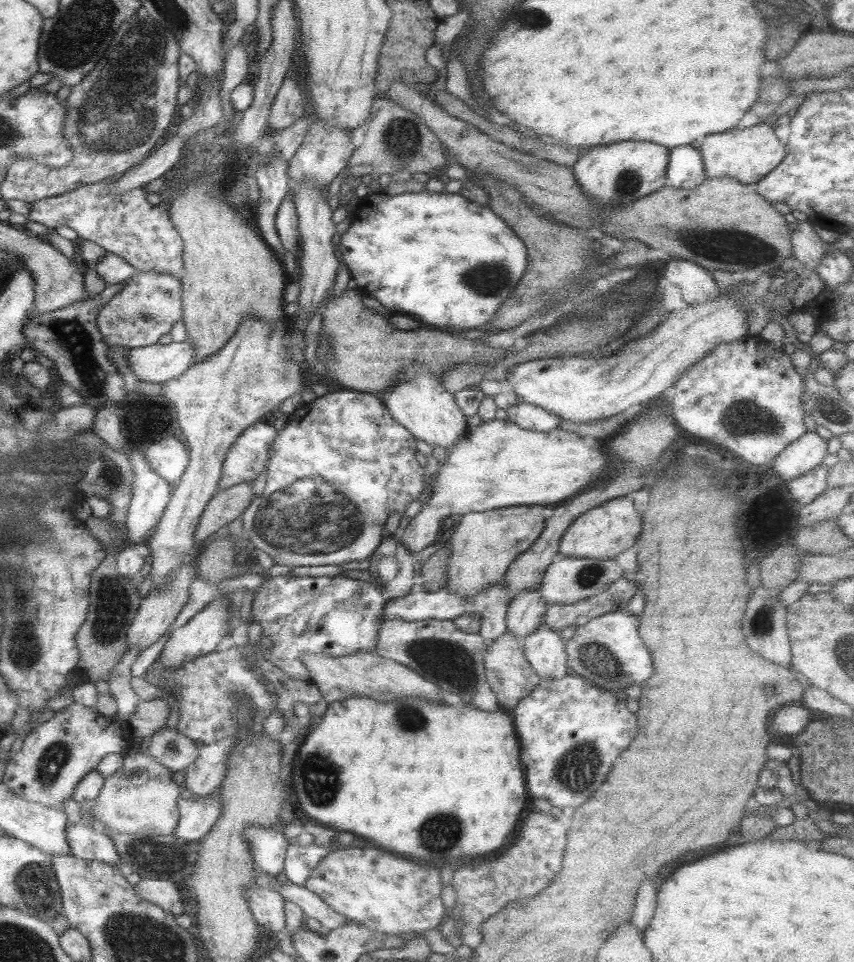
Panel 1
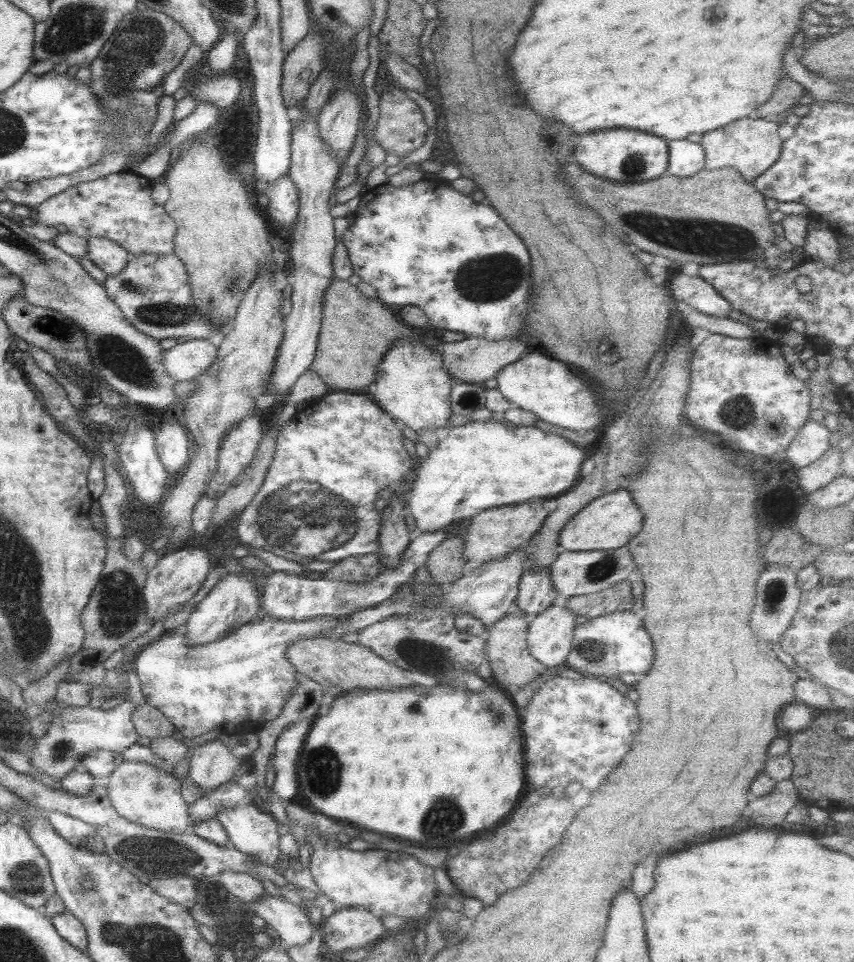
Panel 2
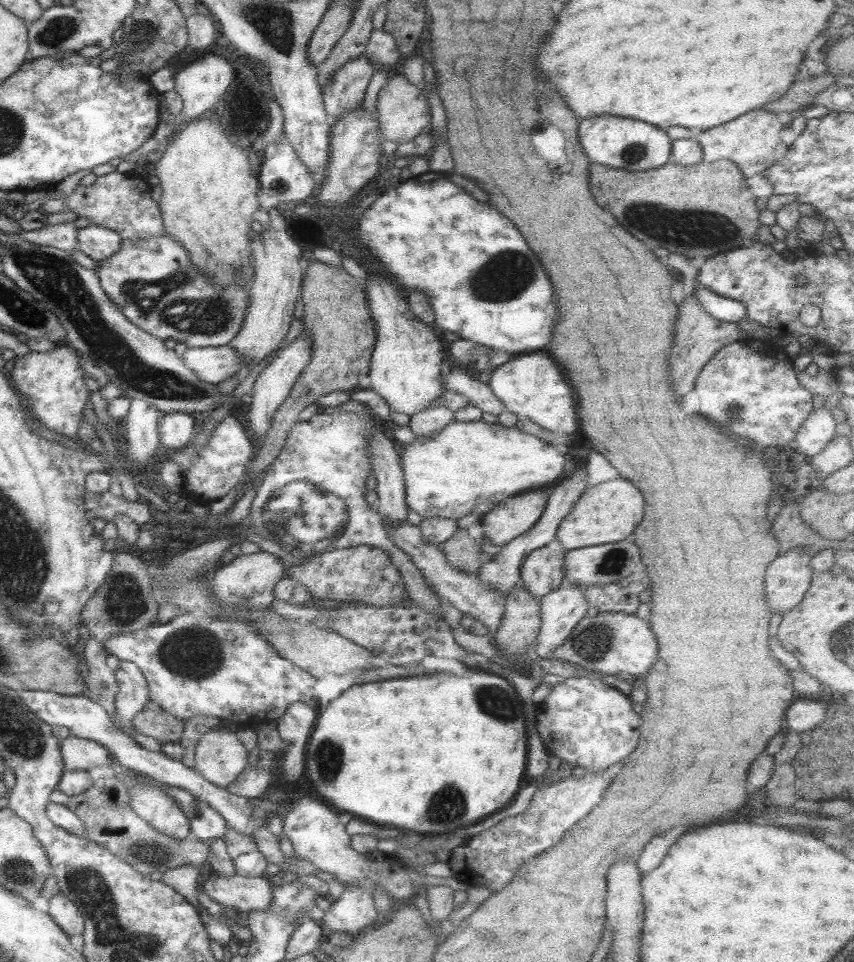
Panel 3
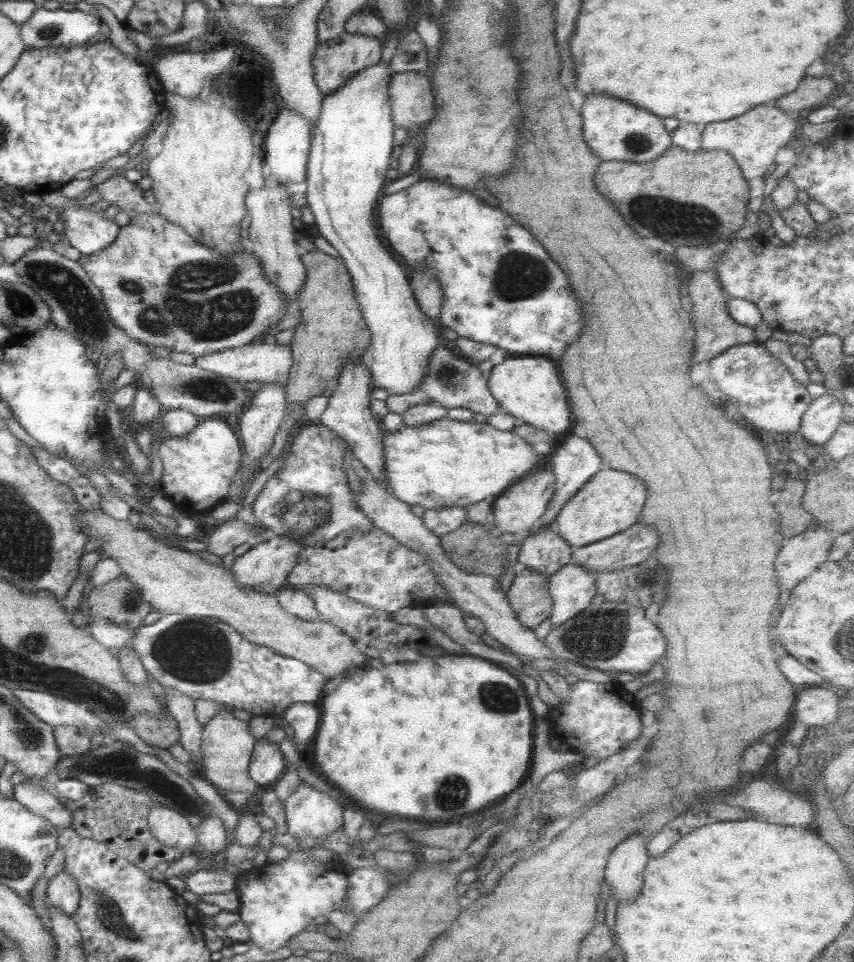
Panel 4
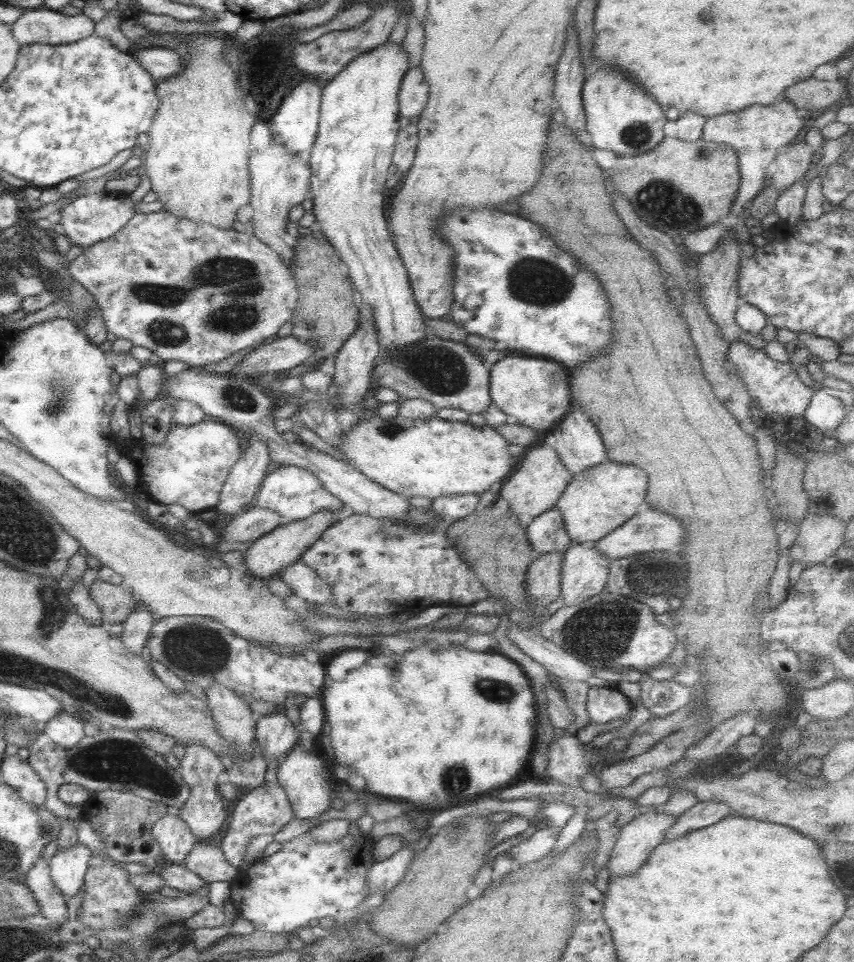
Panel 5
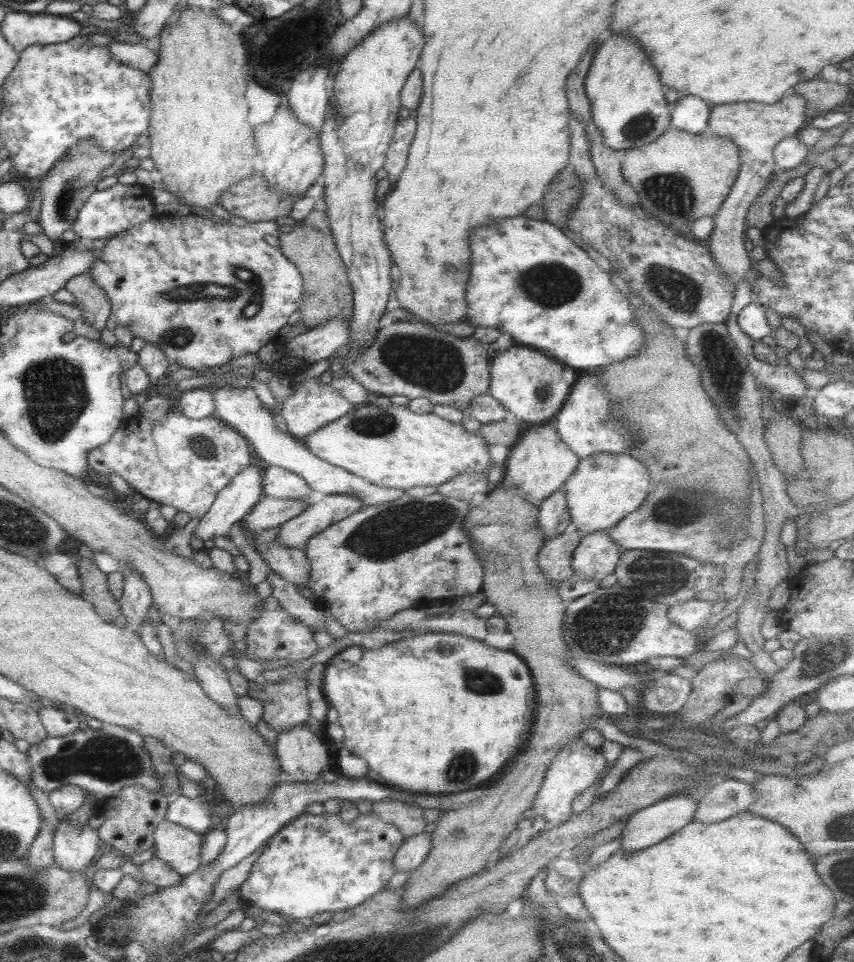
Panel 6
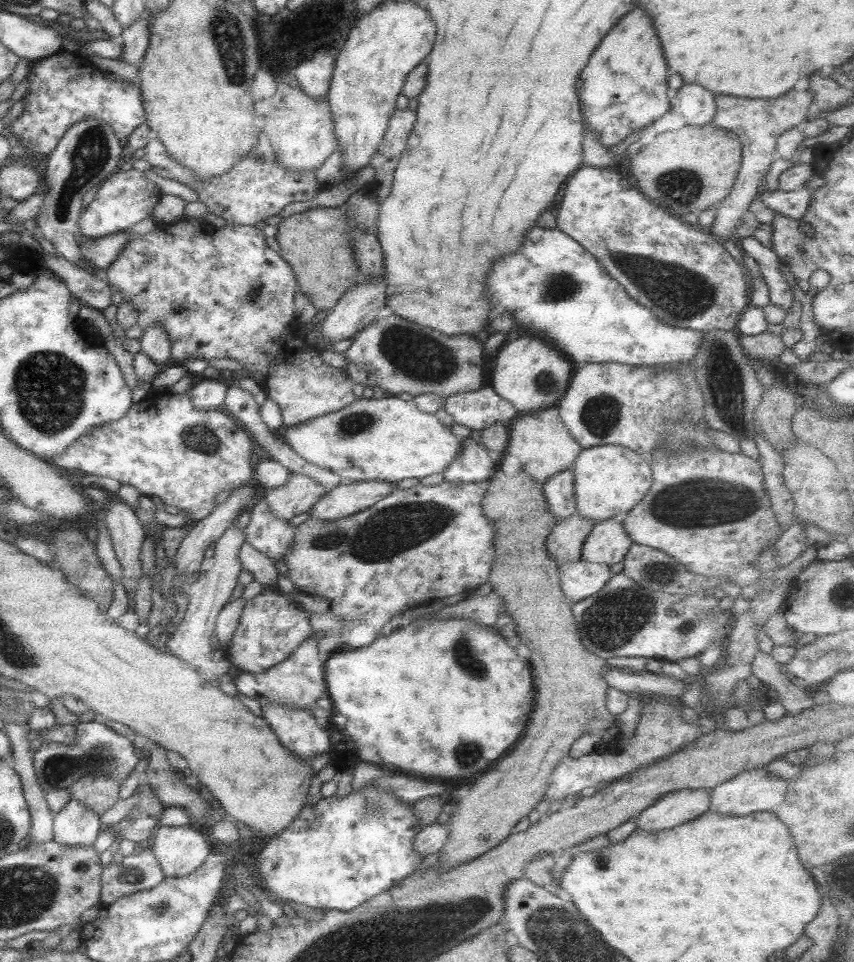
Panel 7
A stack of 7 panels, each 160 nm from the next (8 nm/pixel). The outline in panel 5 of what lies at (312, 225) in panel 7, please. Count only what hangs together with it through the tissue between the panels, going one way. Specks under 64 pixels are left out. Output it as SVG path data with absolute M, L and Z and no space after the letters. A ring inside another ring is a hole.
M312 227L309 235L299 236L292 250L289 268L297 284L297 304L288 320L291 323L290 335L301 342L309 340L314 344L315 354L306 363L315 362L314 369L317 369L324 359L336 356L340 346L355 332L360 317L352 302L354 290L348 282L346 267L319 230Z

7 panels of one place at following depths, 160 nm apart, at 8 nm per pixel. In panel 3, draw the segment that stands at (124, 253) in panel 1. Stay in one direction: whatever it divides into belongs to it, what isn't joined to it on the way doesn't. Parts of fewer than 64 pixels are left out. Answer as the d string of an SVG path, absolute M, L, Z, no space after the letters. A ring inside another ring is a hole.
M111 169L109 174L94 178L92 184L77 185L68 196L48 199L43 204L43 215L57 212L73 212L77 218L86 218L95 226L114 231L122 240L155 237L164 234L158 204L150 197L151 186L135 174L119 173Z

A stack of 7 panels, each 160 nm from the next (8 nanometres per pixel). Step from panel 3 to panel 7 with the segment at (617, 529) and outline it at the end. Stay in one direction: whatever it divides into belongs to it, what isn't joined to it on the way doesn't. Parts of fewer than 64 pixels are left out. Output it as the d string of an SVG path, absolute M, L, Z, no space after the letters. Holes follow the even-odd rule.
M609 444L581 449L570 471L573 477L575 510L593 525L629 512L643 498L652 481L647 461L625 446Z

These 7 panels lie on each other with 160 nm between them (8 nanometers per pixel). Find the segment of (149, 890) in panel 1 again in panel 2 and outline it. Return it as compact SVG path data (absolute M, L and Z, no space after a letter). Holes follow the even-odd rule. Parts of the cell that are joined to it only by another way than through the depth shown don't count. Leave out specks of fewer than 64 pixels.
M173 876L150 880L148 885L161 898L166 898L169 902L188 909L195 904L194 883L195 879L188 876Z

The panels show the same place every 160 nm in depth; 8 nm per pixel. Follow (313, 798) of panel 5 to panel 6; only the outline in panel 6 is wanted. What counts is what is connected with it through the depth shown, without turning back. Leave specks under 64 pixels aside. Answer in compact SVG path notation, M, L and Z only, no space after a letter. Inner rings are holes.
M297 724L297 726L279 732L275 736L275 758L281 767L284 779L299 784L308 784L319 779L323 766L329 764L327 746L323 746L319 737L314 732L309 731L305 724Z

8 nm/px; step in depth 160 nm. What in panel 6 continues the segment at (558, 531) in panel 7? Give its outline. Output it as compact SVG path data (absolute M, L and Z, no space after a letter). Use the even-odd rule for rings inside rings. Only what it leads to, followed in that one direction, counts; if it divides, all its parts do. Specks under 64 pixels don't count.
M569 523L561 534L544 539L536 562L547 582L557 585L572 575L571 555L580 538L575 527Z

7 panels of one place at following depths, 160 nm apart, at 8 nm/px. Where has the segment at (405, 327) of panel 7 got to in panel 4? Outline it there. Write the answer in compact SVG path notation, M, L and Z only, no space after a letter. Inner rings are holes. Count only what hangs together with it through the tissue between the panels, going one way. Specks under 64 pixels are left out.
M436 347L427 361L426 377L416 386L422 390L431 402L449 408L464 408L474 414L483 414L488 417L498 409L497 401L490 395L486 380L481 375L476 364L457 356L445 347Z

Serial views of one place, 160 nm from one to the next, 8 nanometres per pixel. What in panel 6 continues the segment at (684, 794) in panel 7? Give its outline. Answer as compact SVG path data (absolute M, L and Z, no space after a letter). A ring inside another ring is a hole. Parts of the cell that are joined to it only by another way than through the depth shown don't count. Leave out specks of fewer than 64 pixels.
M671 794L665 798L659 799L657 802L644 806L642 809L636 810L629 815L622 828L622 834L619 840L619 850L627 853L643 850L656 843L662 842L664 838L679 830L692 820L696 802L687 798L685 795Z

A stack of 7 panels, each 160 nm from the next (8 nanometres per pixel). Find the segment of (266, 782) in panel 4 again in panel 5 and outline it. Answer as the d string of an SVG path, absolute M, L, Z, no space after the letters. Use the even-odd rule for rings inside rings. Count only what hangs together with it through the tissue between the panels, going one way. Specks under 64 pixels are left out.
M273 712L260 716L255 724L254 739L267 764L272 760L279 762L291 747L299 743L298 736L285 714Z

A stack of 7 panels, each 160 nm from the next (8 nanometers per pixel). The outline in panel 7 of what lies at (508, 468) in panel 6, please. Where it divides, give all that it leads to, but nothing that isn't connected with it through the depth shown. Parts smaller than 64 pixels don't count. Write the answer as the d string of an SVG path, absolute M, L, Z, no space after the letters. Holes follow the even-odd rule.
M555 403L537 412L515 415L507 424L507 430L508 443L504 455L515 457L520 469L541 486L550 476L570 469L582 449L562 425Z

